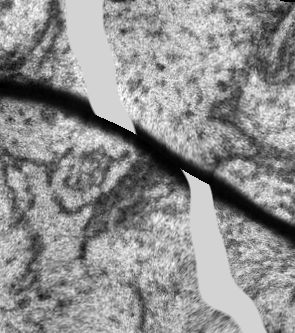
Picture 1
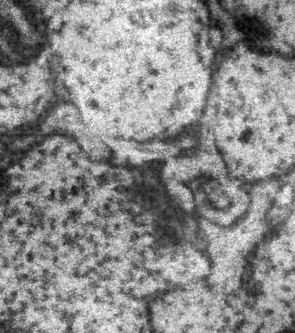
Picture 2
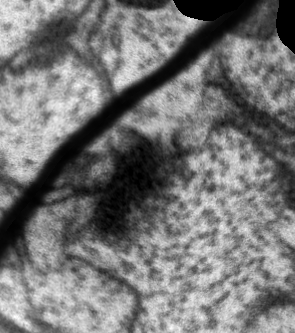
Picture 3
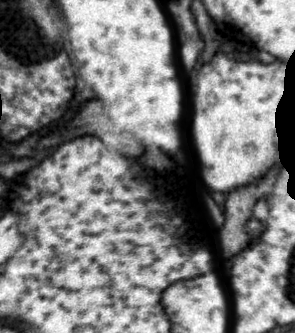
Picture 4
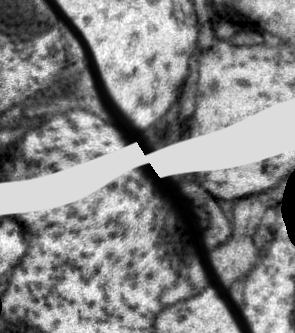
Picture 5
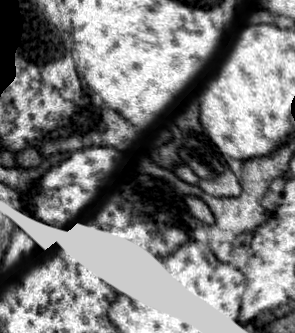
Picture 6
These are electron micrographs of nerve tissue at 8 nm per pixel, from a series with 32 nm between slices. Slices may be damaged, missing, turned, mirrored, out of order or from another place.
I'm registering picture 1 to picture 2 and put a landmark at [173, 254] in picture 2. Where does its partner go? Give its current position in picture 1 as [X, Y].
[126, 240]

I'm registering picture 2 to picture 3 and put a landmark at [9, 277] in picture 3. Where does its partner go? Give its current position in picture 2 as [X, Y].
[258, 303]

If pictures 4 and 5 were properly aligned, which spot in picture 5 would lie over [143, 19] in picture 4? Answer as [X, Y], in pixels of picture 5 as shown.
[110, 1]

